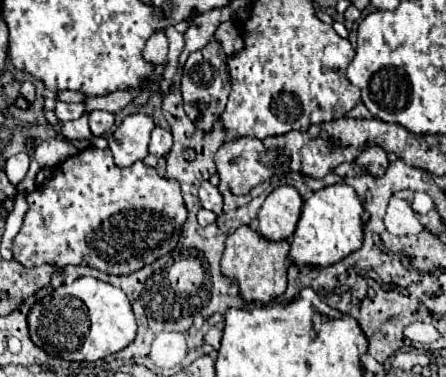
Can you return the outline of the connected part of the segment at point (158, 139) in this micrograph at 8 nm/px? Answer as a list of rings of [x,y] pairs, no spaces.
[[[155,127],[153,133],[151,133],[151,143],[149,143],[149,153],[151,155],[157,155],[157,157],[163,157],[169,153],[173,145],[173,139],[171,139],[171,133],[167,129],[161,129],[161,127]]]

